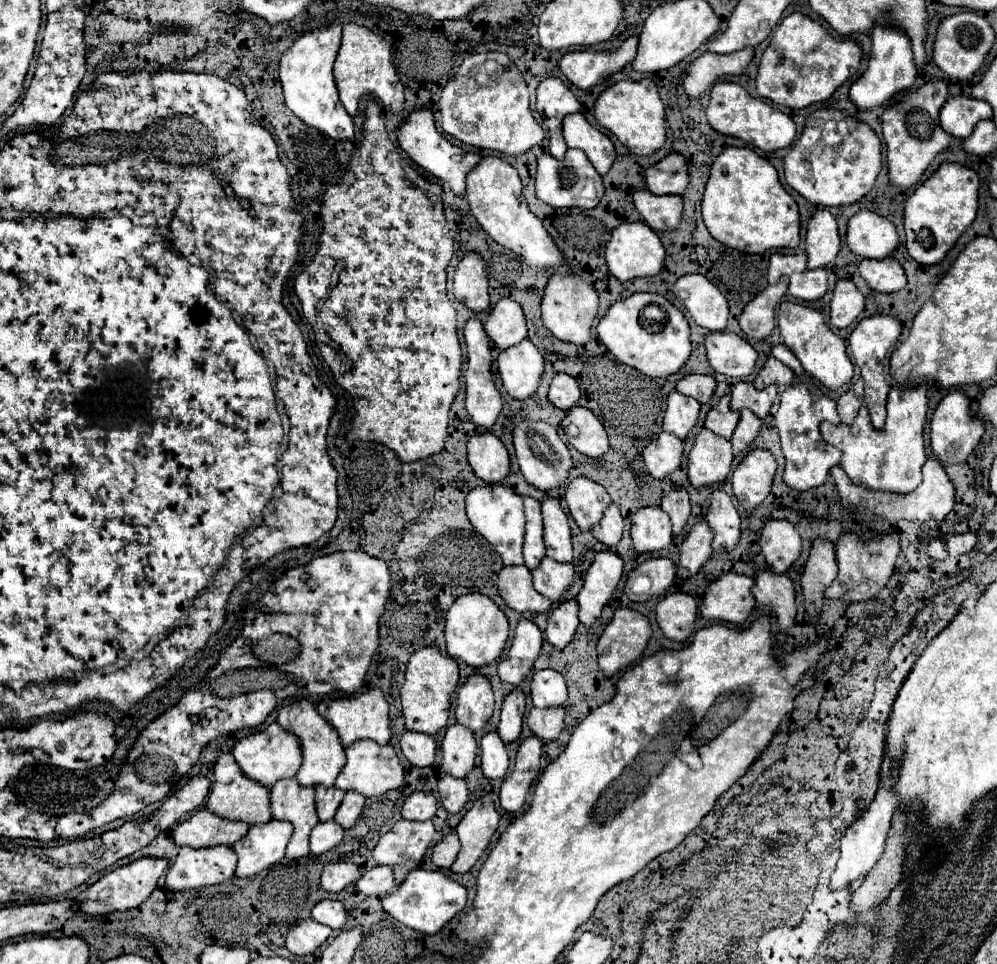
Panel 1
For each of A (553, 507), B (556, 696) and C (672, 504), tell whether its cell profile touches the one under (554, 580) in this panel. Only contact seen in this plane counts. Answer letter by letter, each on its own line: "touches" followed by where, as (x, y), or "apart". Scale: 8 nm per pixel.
A: touches (558, 562)
B: apart
C: apart

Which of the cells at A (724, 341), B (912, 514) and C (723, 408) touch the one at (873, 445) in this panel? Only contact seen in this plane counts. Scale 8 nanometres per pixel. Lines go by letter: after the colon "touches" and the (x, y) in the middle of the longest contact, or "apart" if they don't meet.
A: apart
B: touches (883, 493)
C: apart

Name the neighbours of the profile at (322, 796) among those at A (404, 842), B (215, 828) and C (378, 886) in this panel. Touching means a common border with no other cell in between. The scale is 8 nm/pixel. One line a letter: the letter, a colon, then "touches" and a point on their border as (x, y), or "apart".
A: apart
B: apart
C: apart

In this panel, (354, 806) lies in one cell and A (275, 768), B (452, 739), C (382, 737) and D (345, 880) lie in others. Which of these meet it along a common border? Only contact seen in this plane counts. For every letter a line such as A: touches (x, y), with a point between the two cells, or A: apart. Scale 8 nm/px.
A: apart
B: apart
C: apart
D: apart

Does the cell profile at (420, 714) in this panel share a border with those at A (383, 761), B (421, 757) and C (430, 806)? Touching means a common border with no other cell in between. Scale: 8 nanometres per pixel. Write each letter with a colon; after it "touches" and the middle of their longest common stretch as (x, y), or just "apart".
A: apart
B: touches (419, 731)
C: apart

